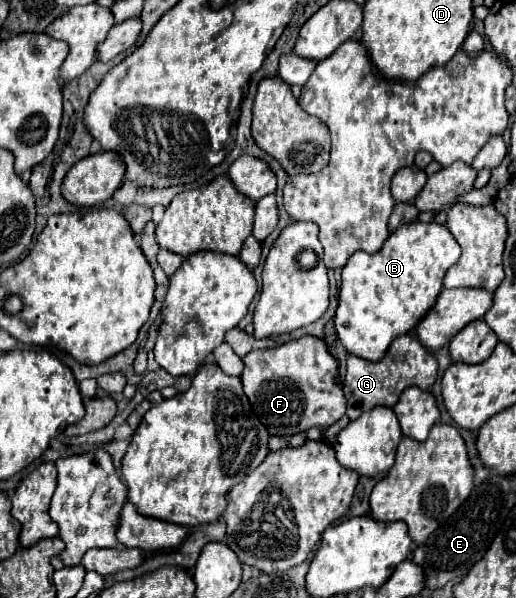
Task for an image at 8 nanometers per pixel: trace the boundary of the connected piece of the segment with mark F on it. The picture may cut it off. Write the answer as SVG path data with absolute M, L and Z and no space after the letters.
M302 337L296 341L288 341L274 349L258 349L248 353L244 359L244 371L240 375L246 397L252 403L254 413L264 423L270 435L296 435L308 431L310 427L326 429L336 423L346 413L346 399L342 387L336 383L338 361L330 355L326 343L318 337Z

